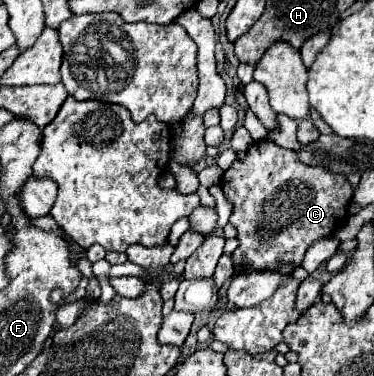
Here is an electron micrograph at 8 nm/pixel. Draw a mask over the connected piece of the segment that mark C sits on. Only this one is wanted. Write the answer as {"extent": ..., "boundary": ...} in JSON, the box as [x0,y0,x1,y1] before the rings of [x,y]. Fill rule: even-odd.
{"extent":[221,141,353,273],"boundary":[[[257,141],[247,149],[243,161],[235,161],[221,177],[221,189],[225,199],[233,205],[229,223],[237,229],[239,247],[233,251],[233,265],[247,265],[245,273],[275,269],[279,263],[301,265],[307,249],[321,239],[333,237],[349,217],[349,203],[353,187],[345,175],[331,175],[323,167],[311,167],[297,161],[291,149],[279,147],[273,141]]]}

